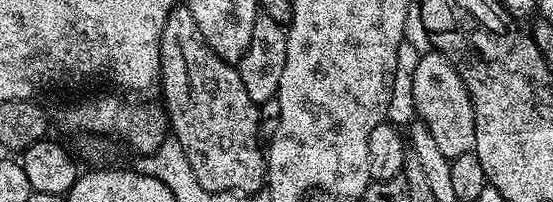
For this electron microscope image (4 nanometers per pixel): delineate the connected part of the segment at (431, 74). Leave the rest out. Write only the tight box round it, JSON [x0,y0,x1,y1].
[411,52,475,160]

